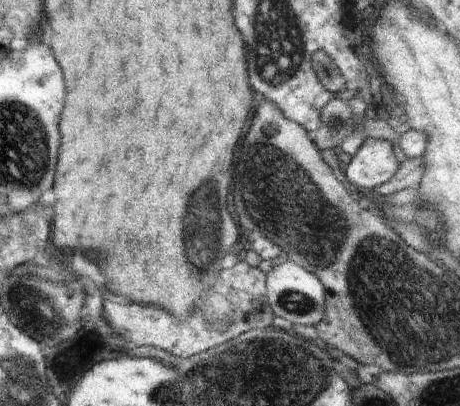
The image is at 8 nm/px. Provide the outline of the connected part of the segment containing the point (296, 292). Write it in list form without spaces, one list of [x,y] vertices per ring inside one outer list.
[[[287,259],[266,274],[266,301],[274,315],[295,325],[315,325],[325,317],[326,293],[323,284],[313,273]]]

